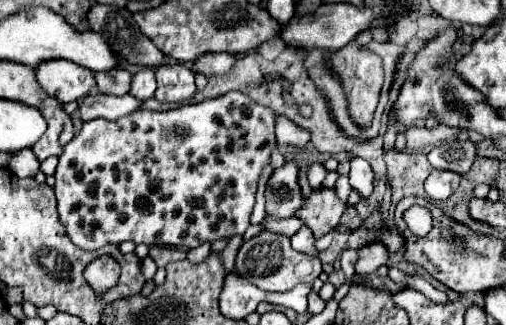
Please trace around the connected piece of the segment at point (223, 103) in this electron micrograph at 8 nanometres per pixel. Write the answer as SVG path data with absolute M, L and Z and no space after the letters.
M229 91L217 99L209 99L197 105L181 105L173 111L147 111L139 109L131 115L121 117L119 121L109 119L93 119L85 121L81 131L69 141L63 155L59 157L59 165L55 171L55 197L57 197L57 211L59 219L69 235L69 239L81 247L81 249L101 249L109 243L145 243L145 245L163 245L163 247L179 247L179 249L191 249L205 241L215 241L221 237L233 237L243 235L247 227L251 225L251 211L255 205L255 193L257 193L257 179L263 169L263 165L269 161L271 147L275 145L275 115L271 109L257 105L253 99L249 99L241 91Z

